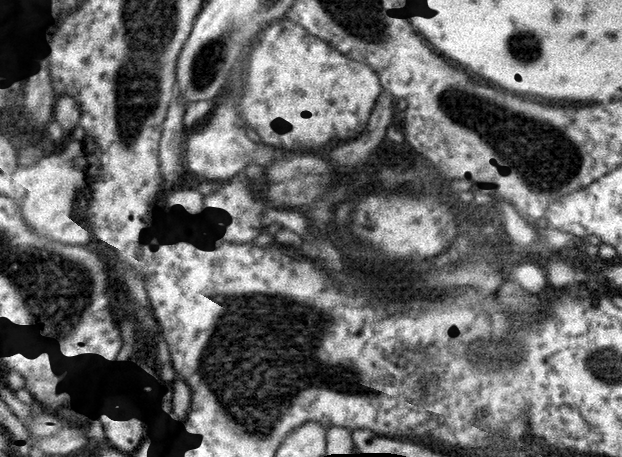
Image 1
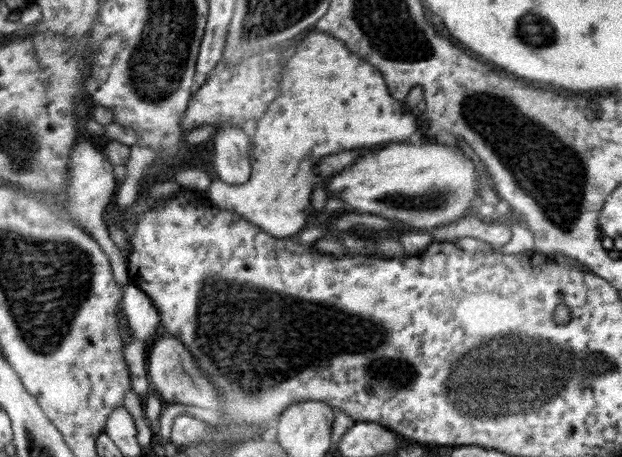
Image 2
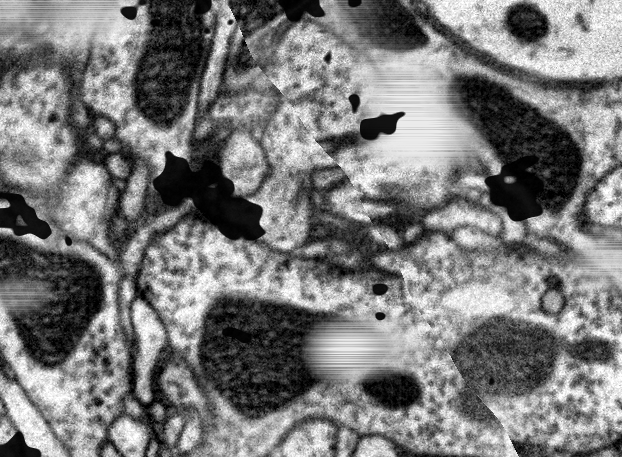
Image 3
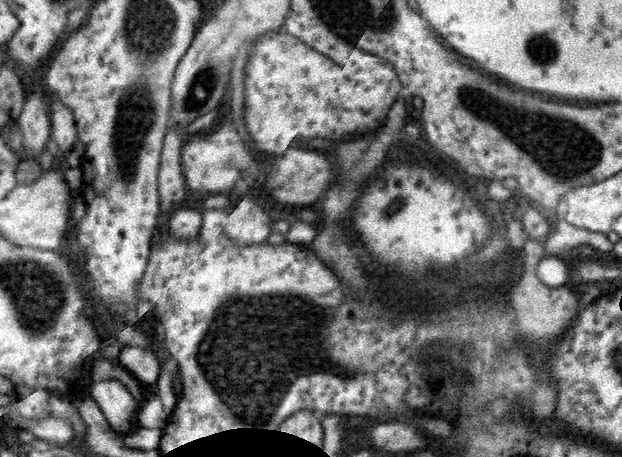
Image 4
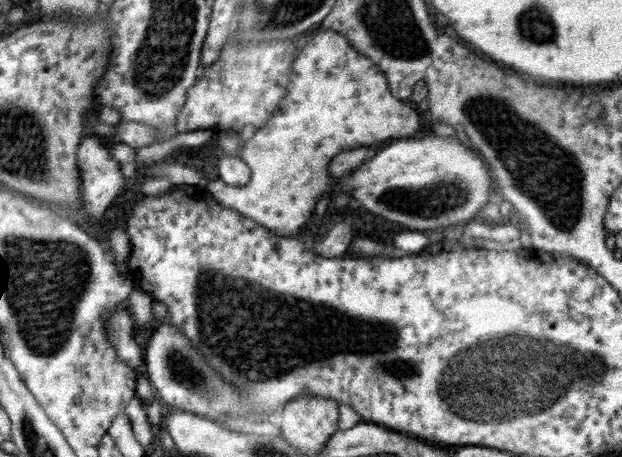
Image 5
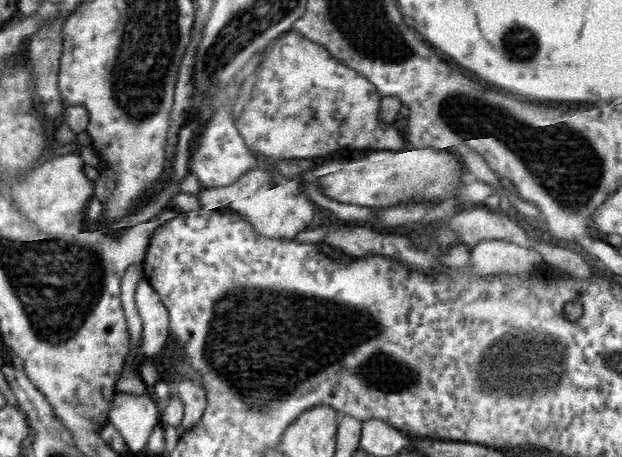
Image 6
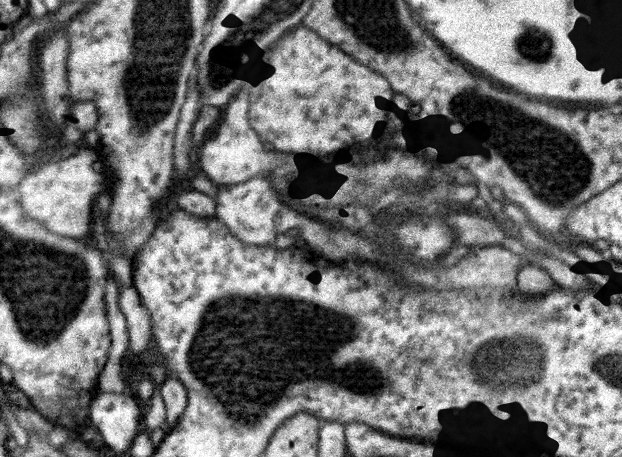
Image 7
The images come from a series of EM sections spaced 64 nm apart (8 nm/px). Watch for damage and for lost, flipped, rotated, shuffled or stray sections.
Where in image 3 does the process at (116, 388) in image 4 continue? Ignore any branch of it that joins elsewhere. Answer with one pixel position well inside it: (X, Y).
(129, 437)

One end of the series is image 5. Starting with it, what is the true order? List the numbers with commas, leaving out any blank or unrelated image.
5, 2, 3, 6, 7, 1, 4

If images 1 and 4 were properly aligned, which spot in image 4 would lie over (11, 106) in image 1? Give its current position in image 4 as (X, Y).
(12, 120)

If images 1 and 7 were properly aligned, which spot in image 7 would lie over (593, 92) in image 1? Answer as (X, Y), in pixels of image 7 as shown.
(603, 97)

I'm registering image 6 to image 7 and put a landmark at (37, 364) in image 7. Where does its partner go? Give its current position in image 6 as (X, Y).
(51, 361)

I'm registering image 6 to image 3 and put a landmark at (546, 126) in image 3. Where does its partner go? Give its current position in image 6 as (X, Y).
(568, 136)

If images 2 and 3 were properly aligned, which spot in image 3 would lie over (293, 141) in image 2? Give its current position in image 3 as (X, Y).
(301, 154)

